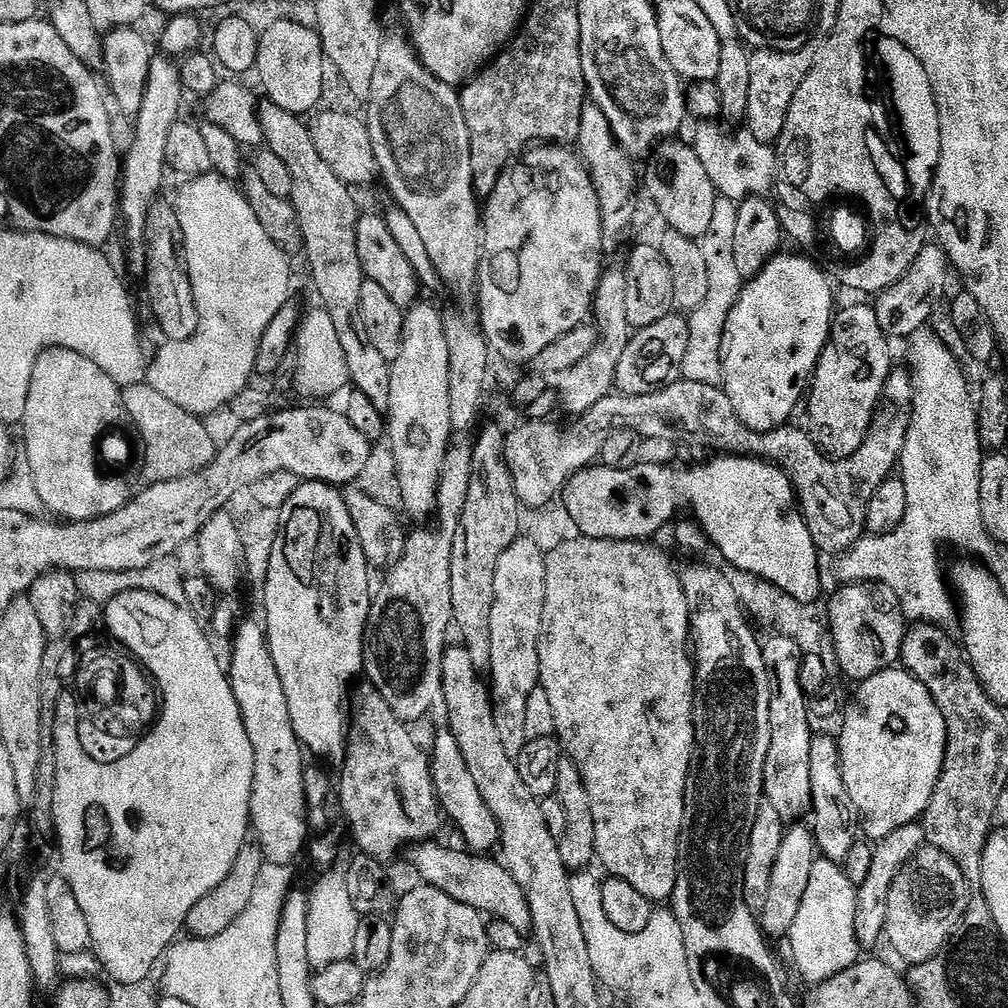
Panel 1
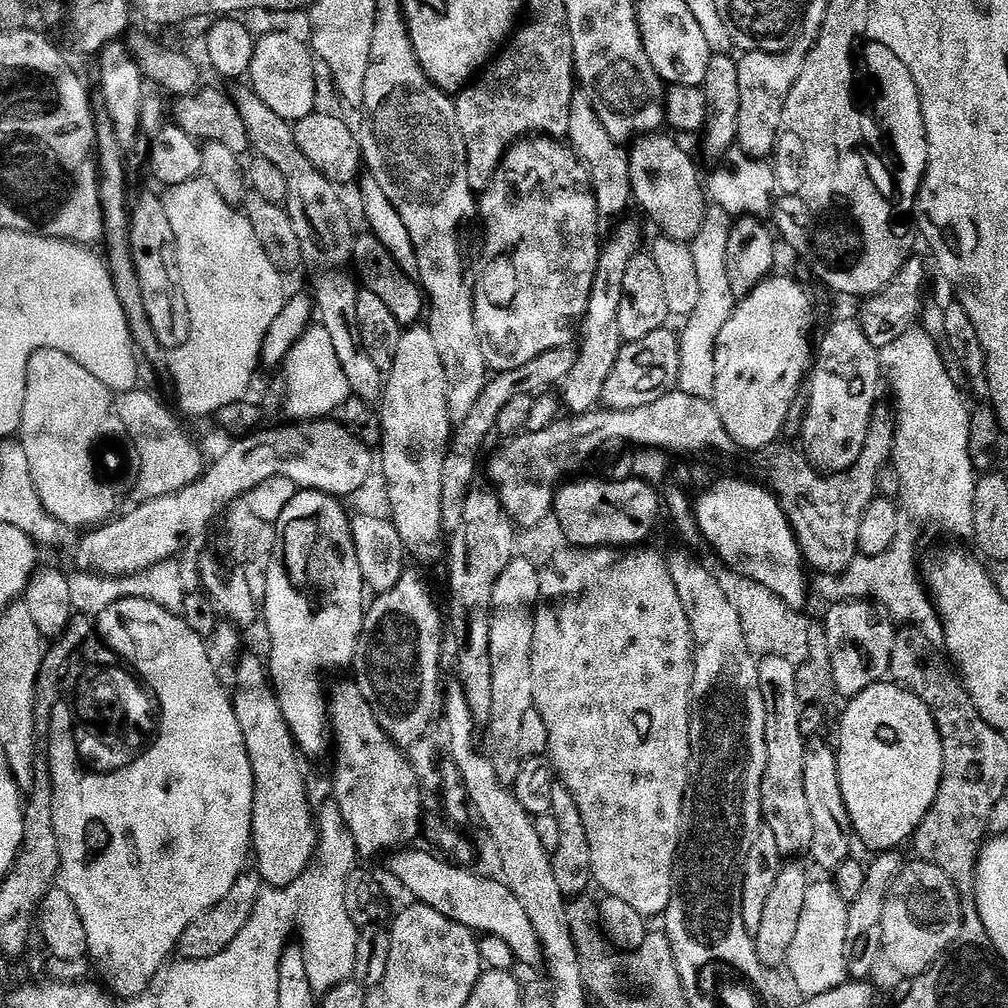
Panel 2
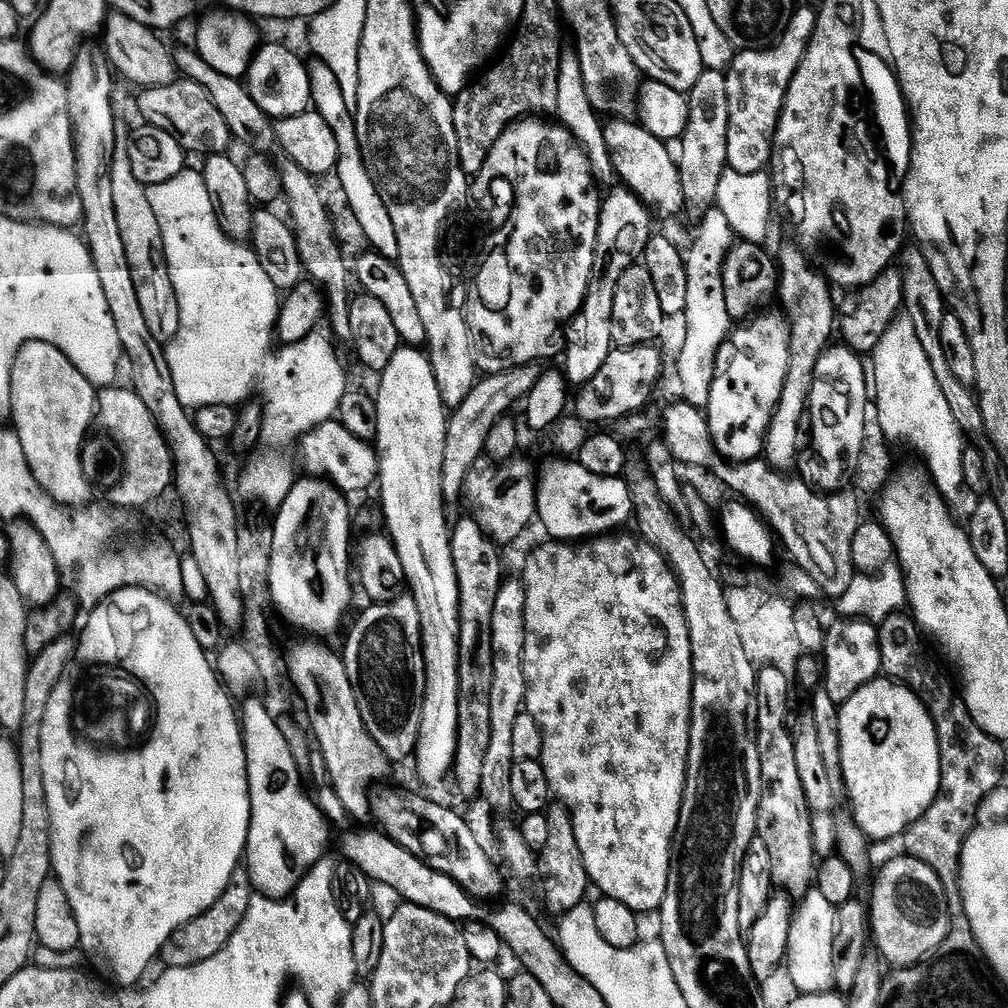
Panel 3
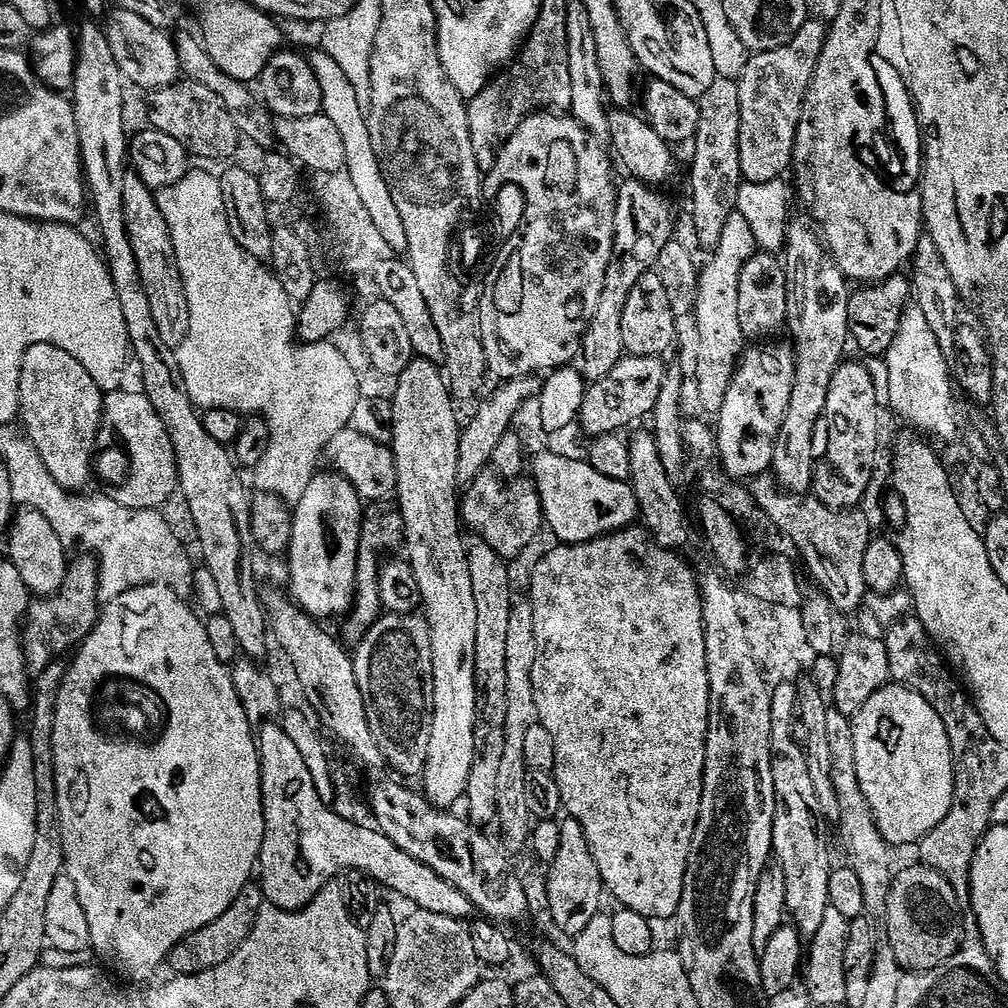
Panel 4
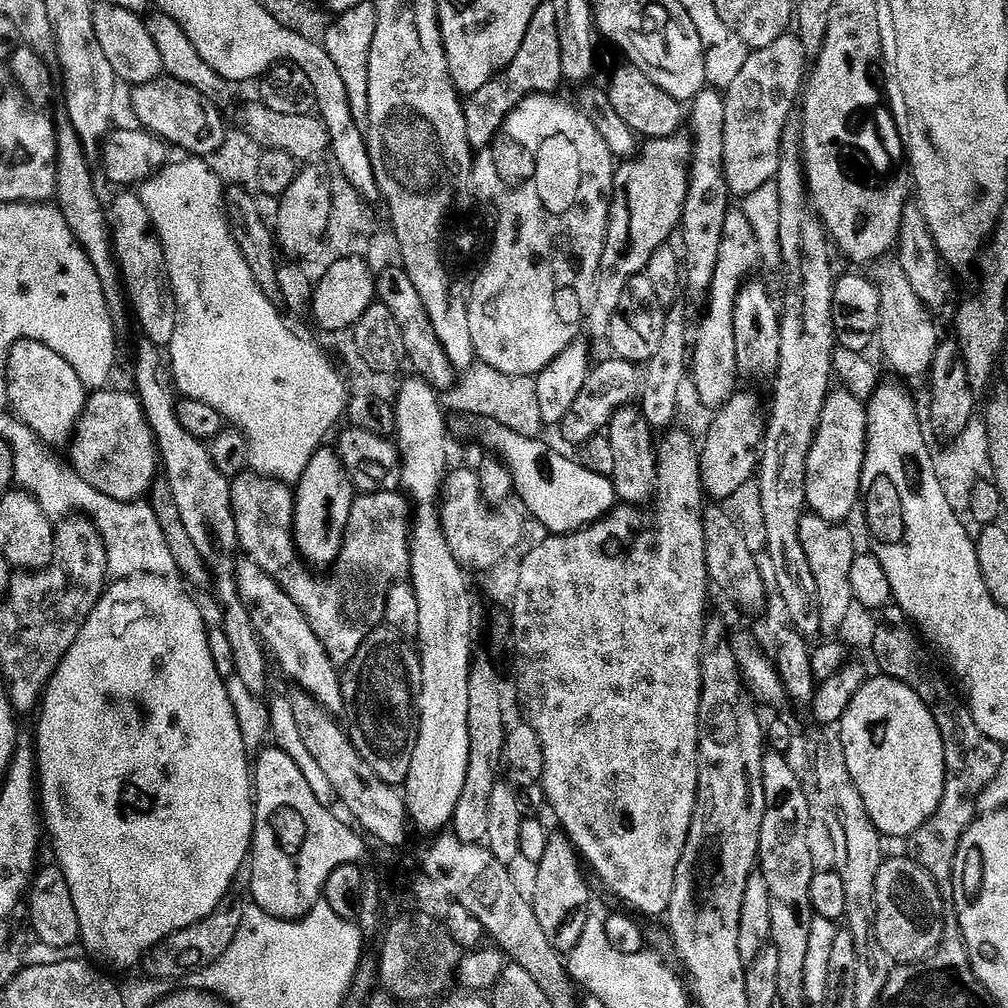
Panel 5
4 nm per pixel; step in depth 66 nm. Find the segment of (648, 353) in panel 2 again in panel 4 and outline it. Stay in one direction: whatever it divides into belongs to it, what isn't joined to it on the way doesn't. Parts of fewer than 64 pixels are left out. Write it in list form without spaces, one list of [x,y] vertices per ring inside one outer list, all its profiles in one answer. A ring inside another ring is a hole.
[[[625,355],[604,378],[585,391],[578,422],[588,437],[623,431],[622,428],[653,413],[660,396],[666,392],[662,361],[660,356]]]

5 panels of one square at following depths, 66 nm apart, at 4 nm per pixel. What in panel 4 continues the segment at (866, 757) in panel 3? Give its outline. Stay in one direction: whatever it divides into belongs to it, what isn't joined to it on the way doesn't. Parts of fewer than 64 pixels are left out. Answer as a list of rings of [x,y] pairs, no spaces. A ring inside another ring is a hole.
[[[892,686],[892,836],[887,843],[915,845],[951,810],[955,772],[946,726],[924,696]]]

